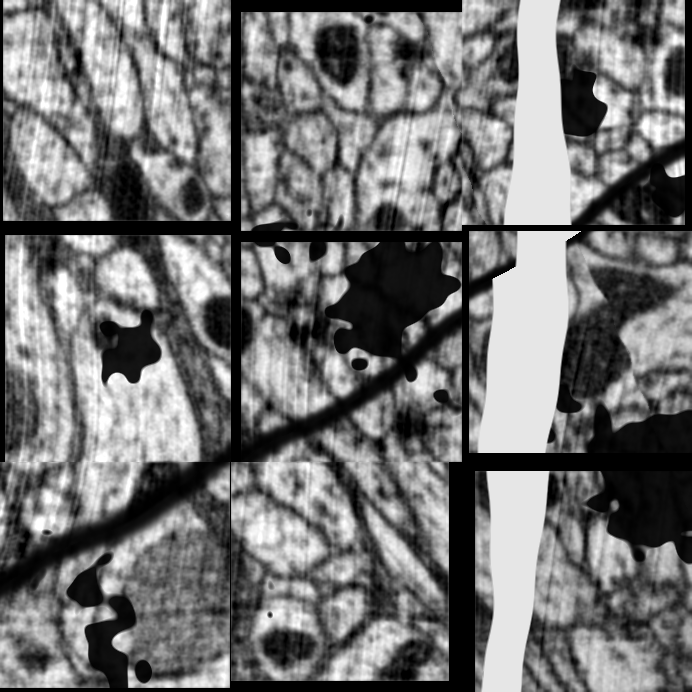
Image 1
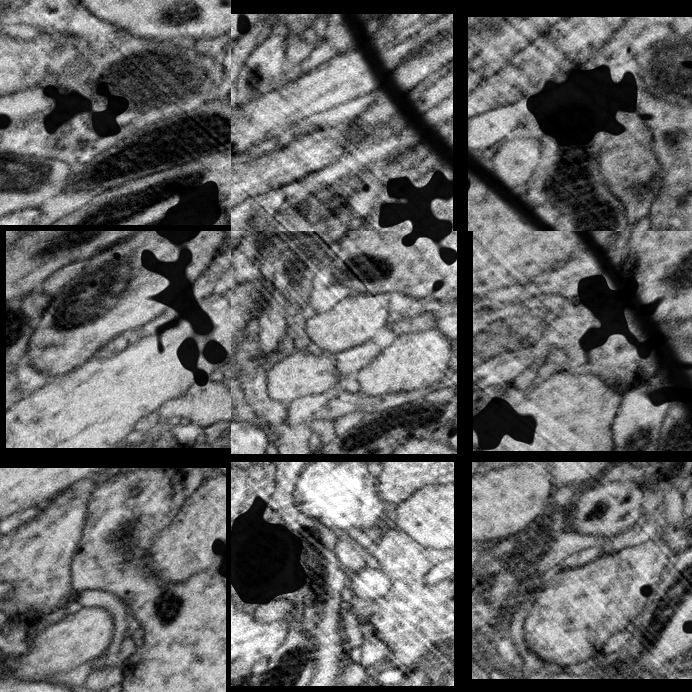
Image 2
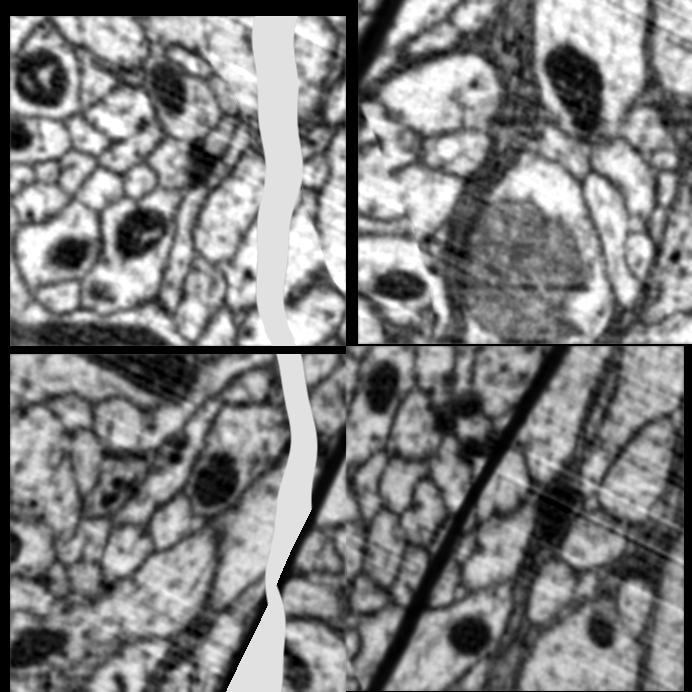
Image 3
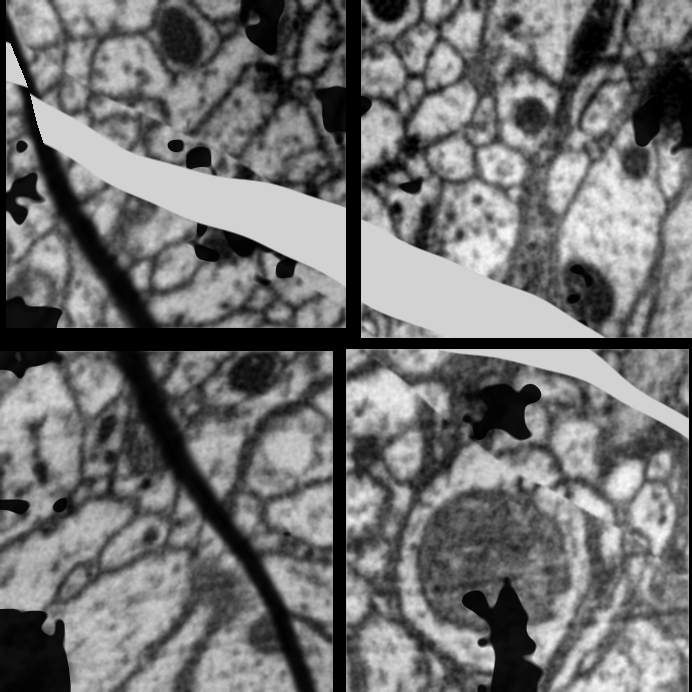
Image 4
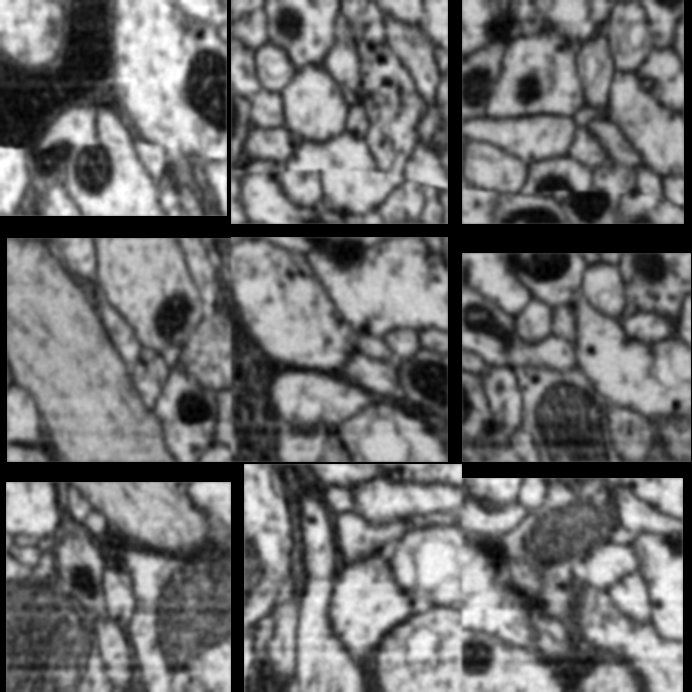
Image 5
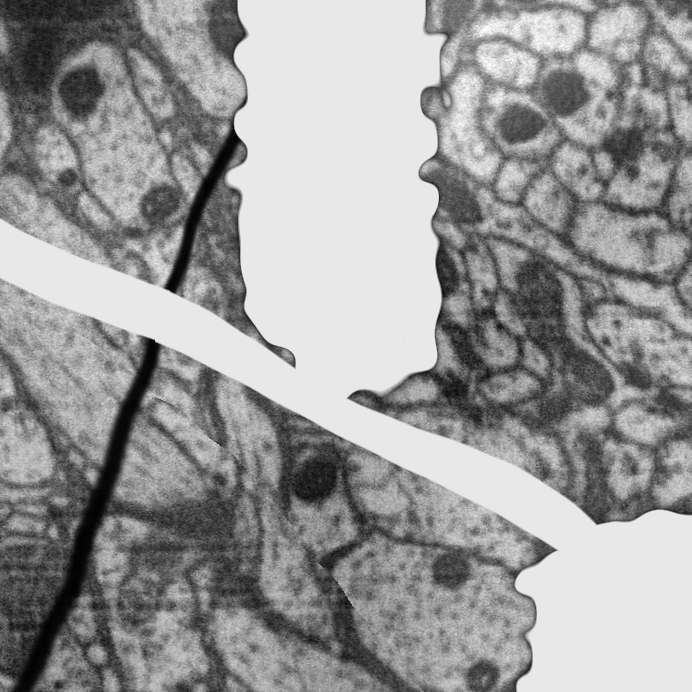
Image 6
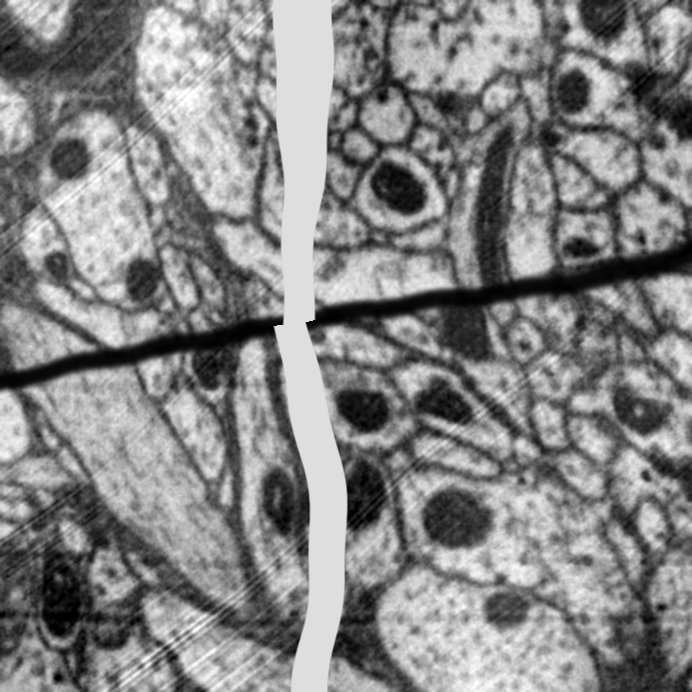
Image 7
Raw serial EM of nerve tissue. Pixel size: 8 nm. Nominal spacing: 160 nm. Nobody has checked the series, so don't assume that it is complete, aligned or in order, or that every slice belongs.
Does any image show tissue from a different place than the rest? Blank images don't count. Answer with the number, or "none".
2

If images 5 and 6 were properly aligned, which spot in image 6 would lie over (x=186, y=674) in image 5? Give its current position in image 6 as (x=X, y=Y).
(x=154, y=620)

